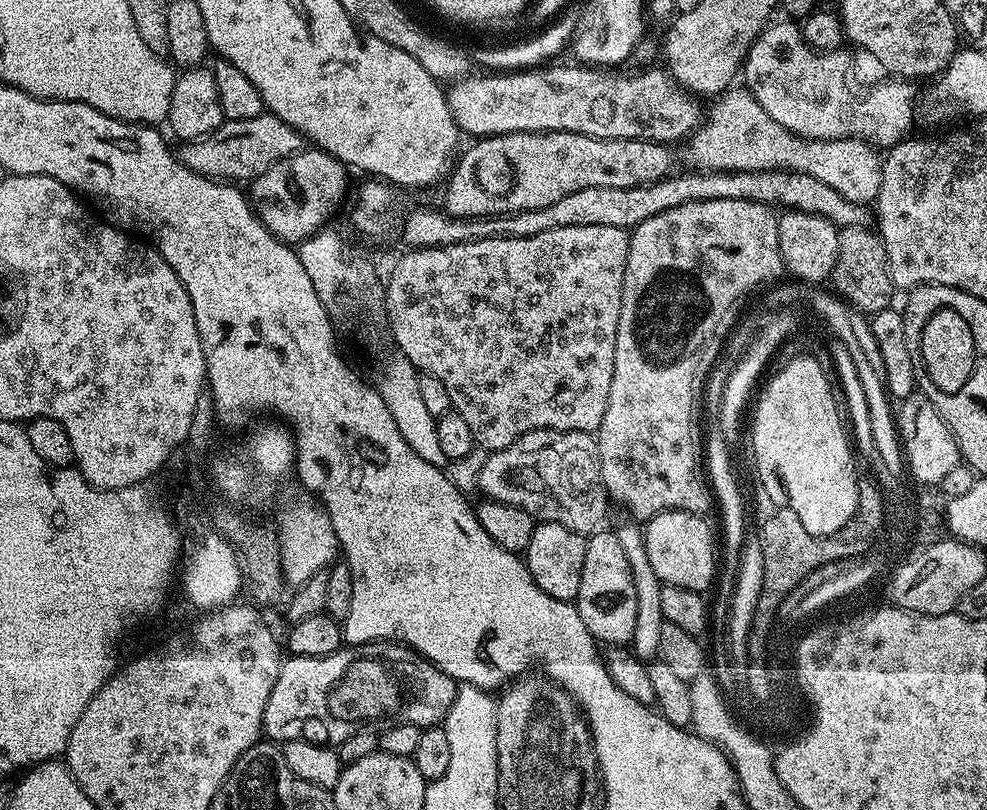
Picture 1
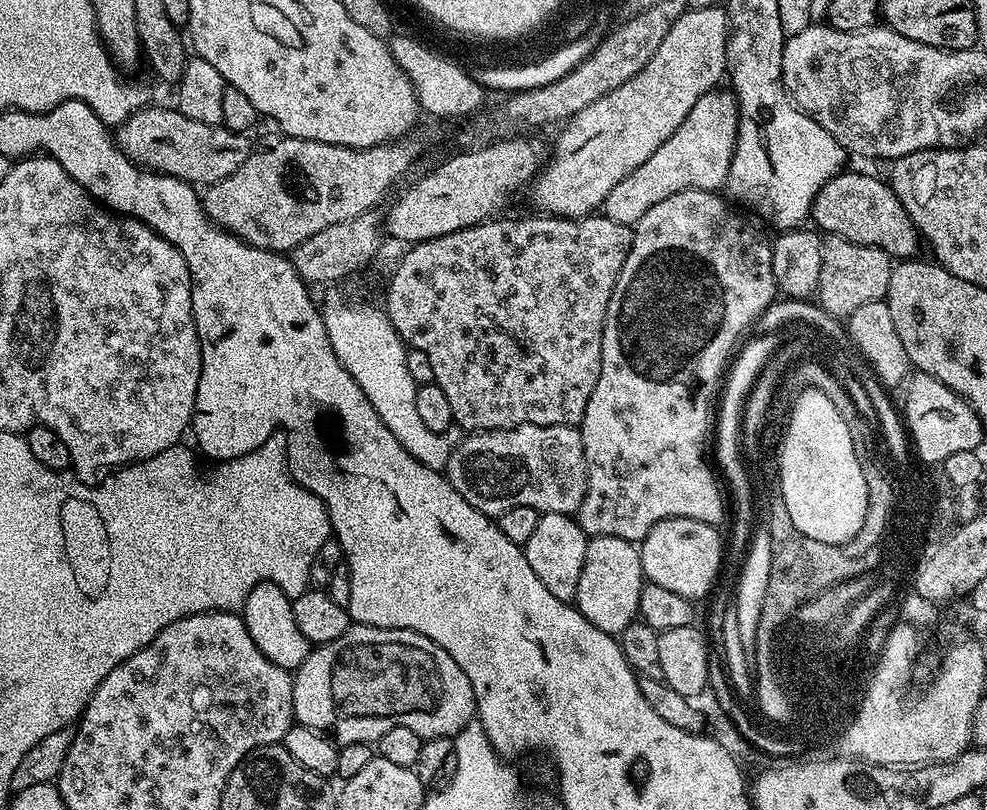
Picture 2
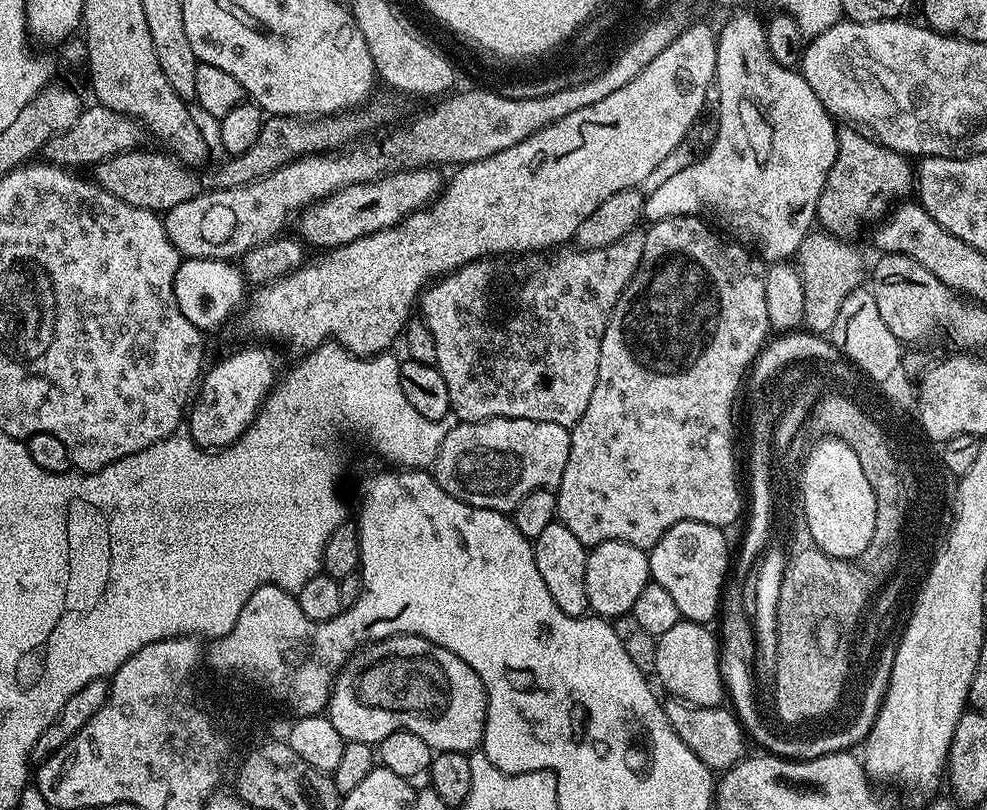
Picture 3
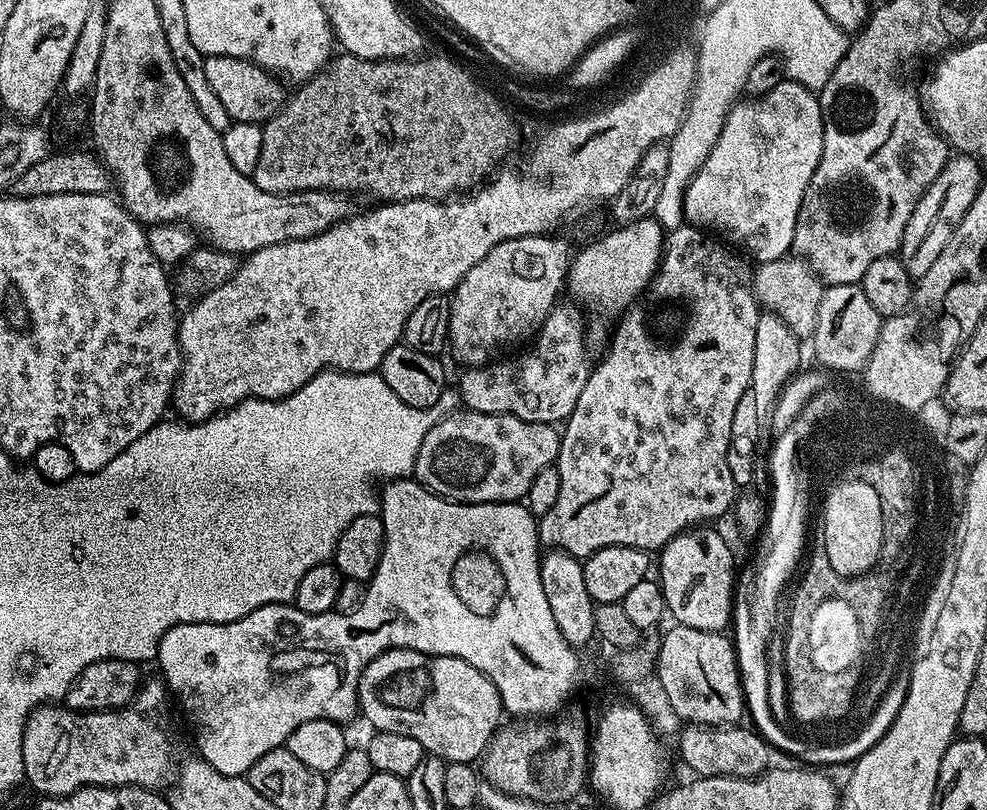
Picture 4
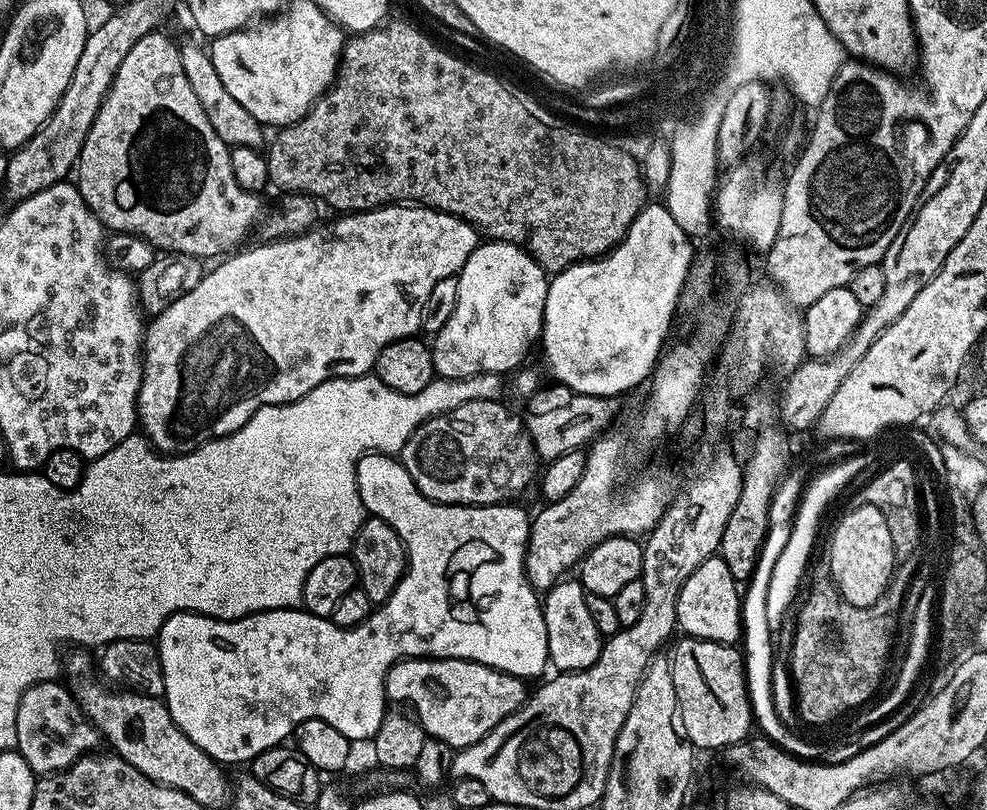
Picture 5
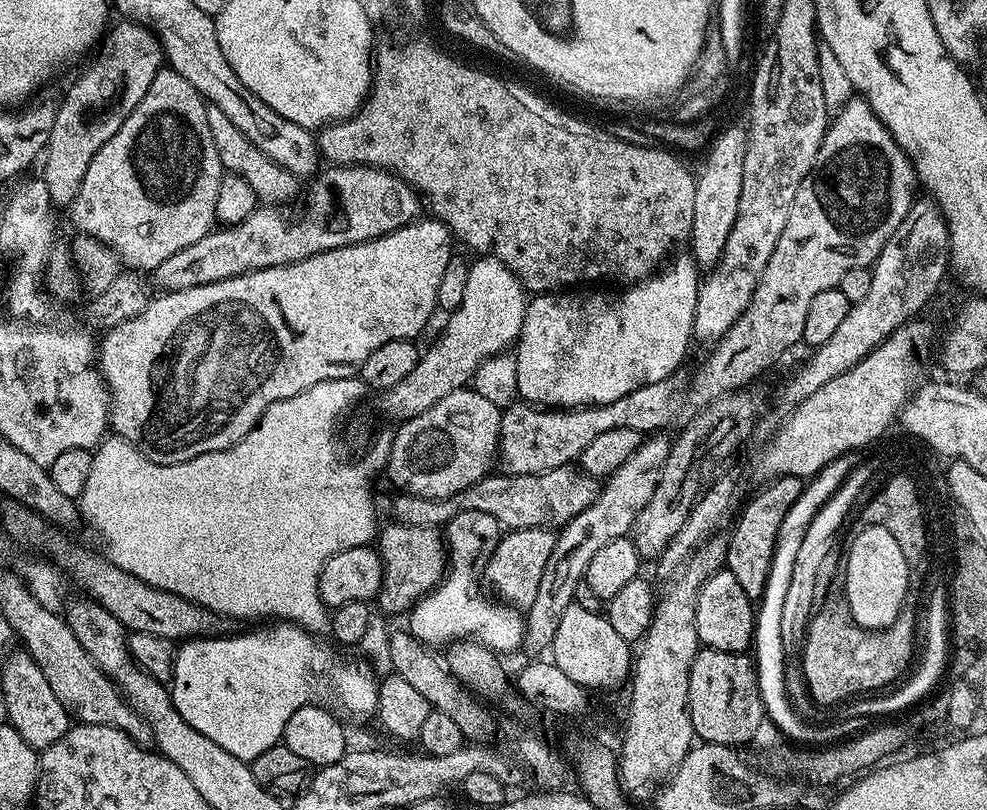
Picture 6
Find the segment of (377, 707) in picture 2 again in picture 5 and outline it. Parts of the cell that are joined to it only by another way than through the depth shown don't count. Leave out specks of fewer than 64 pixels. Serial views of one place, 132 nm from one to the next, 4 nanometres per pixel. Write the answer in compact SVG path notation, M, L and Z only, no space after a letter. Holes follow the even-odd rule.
M412 658L400 660L392 665L384 680L384 694L393 705L408 704L407 711L424 727L431 739L446 742L453 750L459 750L478 742L498 722L522 707L530 695L529 685L518 676L494 670L473 660L446 660L443 662L417 662Z

